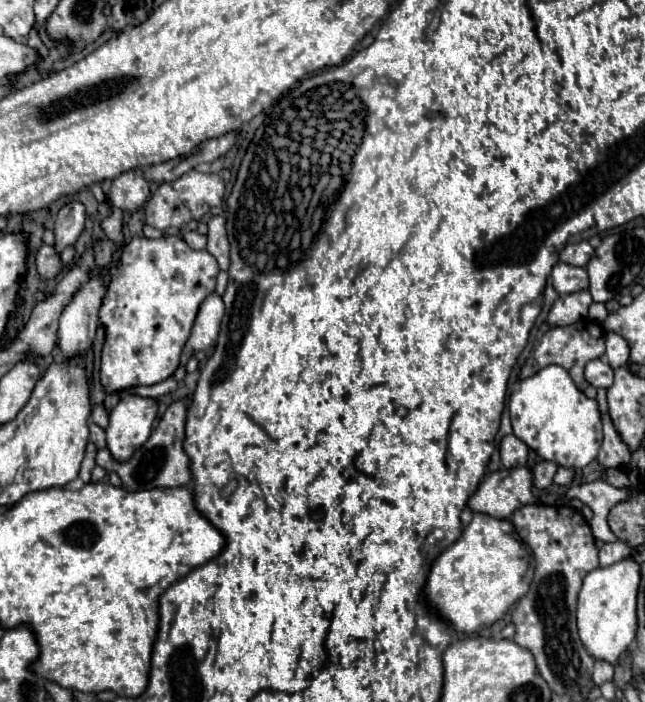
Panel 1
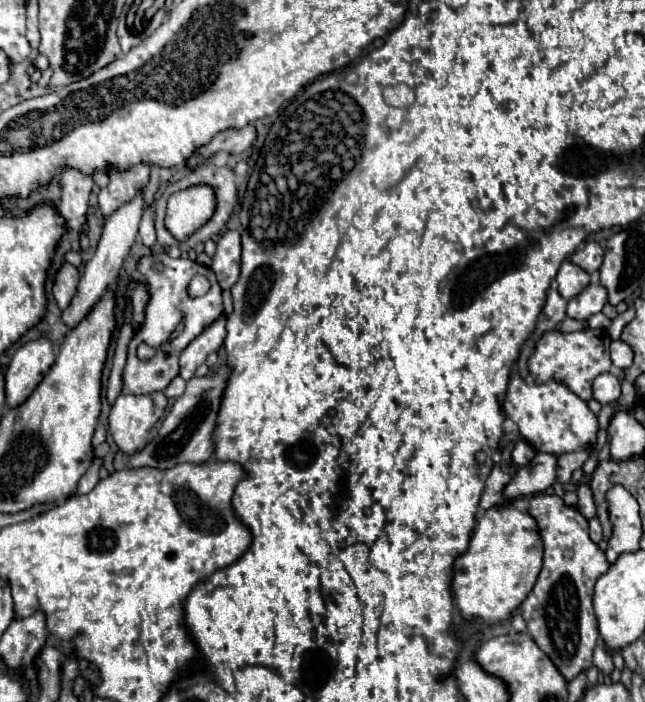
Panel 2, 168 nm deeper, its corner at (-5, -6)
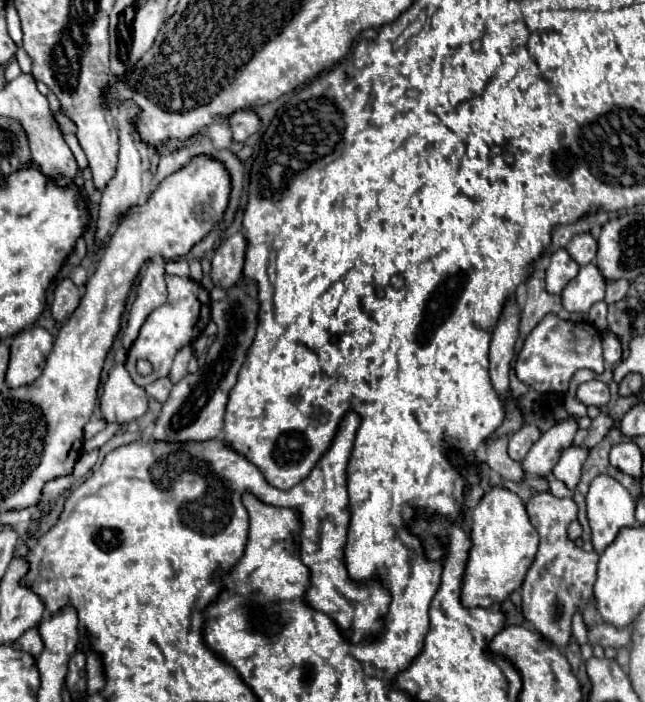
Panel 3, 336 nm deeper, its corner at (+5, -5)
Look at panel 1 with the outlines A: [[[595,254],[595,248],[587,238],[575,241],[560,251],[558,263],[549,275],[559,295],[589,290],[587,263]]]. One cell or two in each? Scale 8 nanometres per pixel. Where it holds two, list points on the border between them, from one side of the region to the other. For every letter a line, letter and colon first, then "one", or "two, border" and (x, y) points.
A: two, border (559, 260), (573, 264), (586, 268)

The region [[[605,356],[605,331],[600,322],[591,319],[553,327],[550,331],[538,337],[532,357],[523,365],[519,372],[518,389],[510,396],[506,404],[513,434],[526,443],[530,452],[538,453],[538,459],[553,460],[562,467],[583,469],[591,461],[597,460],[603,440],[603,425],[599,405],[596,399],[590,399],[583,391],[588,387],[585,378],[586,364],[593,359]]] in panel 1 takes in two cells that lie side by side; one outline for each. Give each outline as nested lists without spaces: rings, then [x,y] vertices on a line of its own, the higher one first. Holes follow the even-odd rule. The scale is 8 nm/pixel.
[[[591,319],[581,320],[579,322],[565,325],[563,327],[553,327],[550,331],[543,333],[538,337],[537,346],[535,346],[532,357],[523,365],[519,372],[519,378],[528,378],[537,371],[556,364],[564,367],[567,374],[574,380],[575,387],[579,391],[585,391],[588,383],[585,378],[586,364],[593,359],[603,358],[605,356],[605,331],[600,322],[594,322]]]
[[[553,364],[537,371],[528,378],[521,378],[518,389],[510,396],[506,404],[513,434],[526,443],[530,452],[538,453],[538,459],[553,460],[562,467],[583,469],[591,461],[597,460],[603,440],[603,425],[599,405],[596,399],[590,399],[583,391],[575,387],[574,380],[564,367]]]

